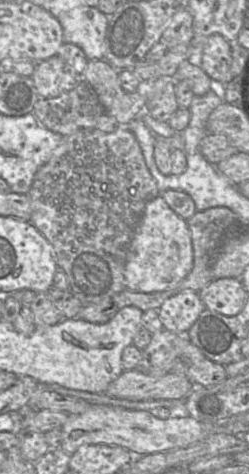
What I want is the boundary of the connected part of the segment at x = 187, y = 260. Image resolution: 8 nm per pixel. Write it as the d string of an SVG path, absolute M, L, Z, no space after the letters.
M156 196L147 203L128 247L124 273L126 290L154 293L175 289L191 272L193 266L193 244L187 220L175 213L162 196Z

